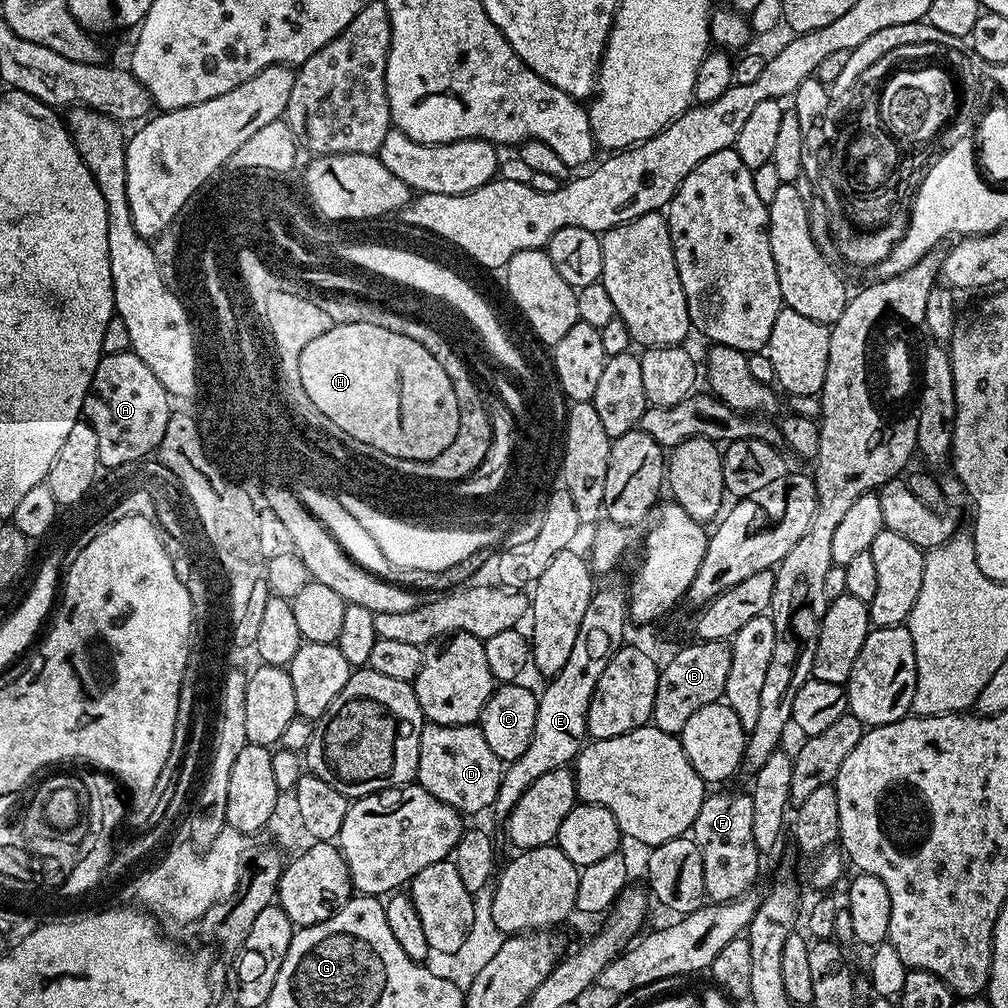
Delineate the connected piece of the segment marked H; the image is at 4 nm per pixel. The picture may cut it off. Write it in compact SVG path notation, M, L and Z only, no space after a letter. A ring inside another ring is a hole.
M342 322L330 330L320 332L318 338L314 338L306 344L300 355L302 383L306 386L306 393L331 422L334 422L339 429L361 442L366 442L369 446L375 446L377 450L382 450L385 454L394 455L398 459L412 460L433 460L442 454L443 450L454 442L454 438L460 429L460 400L454 394L454 386L446 374L441 357L436 356L428 349L427 343L406 338L406 334L394 334L394 330L382 330L382 326L370 324L354 324Z

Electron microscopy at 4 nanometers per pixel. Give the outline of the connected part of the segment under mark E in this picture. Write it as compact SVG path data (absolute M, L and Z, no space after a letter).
M608 584L605 588L597 587L590 598L590 606L586 606L586 614L582 618L582 626L578 626L578 635L570 653L570 659L557 676L551 677L548 684L538 696L536 717L534 718L534 734L530 738L530 746L526 746L526 754L511 761L503 769L494 812L500 818L507 817L513 806L550 770L569 767L575 761L580 749L589 739L588 711L590 698L594 698L594 686L598 686L598 678L602 678L602 670L610 662L612 655L625 647L624 631L630 625L628 614L628 594L616 584Z

